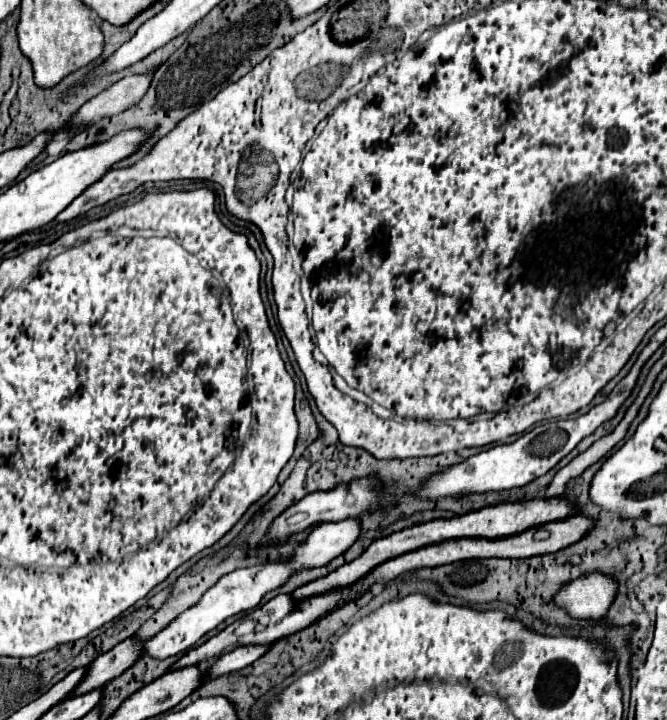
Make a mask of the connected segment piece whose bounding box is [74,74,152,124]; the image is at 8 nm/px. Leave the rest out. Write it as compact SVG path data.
M152 74L122 78L120 82L108 86L96 98L88 100L74 116L74 124L88 124L88 122L96 122L100 118L124 112L144 96L150 82L152 82Z

